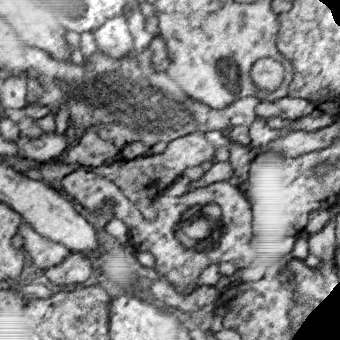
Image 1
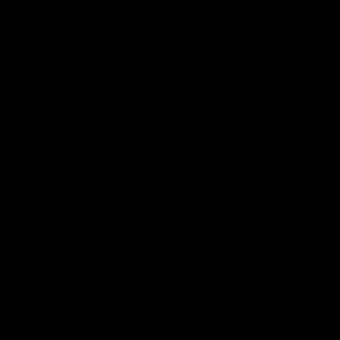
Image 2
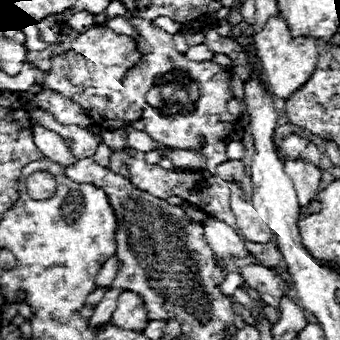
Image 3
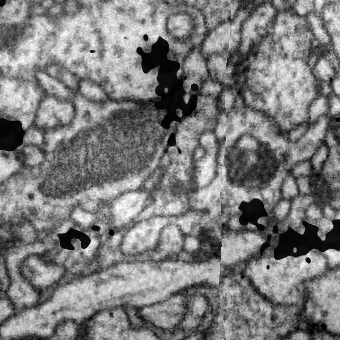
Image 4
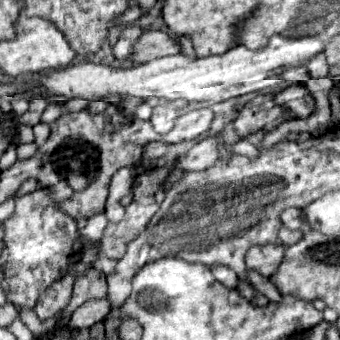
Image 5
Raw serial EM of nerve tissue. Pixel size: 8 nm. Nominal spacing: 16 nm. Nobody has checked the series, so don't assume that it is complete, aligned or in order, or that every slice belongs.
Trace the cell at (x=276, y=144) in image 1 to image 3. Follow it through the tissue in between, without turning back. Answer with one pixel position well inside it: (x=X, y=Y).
(x=64, y=112)

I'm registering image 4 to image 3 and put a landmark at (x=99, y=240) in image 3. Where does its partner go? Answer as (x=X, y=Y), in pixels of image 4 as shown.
(x=125, y=84)

